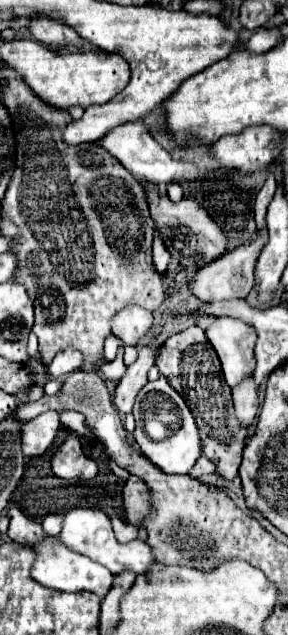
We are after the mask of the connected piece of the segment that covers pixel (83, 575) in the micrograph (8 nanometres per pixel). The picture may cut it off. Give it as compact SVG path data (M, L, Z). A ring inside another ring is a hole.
M44 537L36 545L32 545L32 549L36 553L36 561L30 567L30 575L34 577L34 581L42 583L48 589L56 589L56 591L90 591L90 593L96 593L102 599L108 593L108 589L112 587L114 575L104 565L92 561L86 555L74 553L72 549L62 545L62 541L58 537Z

